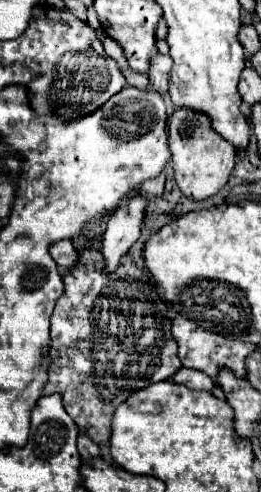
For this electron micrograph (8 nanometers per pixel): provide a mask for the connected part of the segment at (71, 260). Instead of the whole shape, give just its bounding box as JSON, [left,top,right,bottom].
[51,240,79,270]

